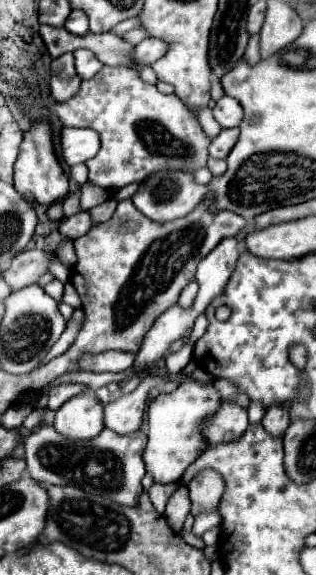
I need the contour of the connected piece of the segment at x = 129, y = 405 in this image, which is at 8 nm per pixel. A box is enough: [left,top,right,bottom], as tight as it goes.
[103,376,171,435]

